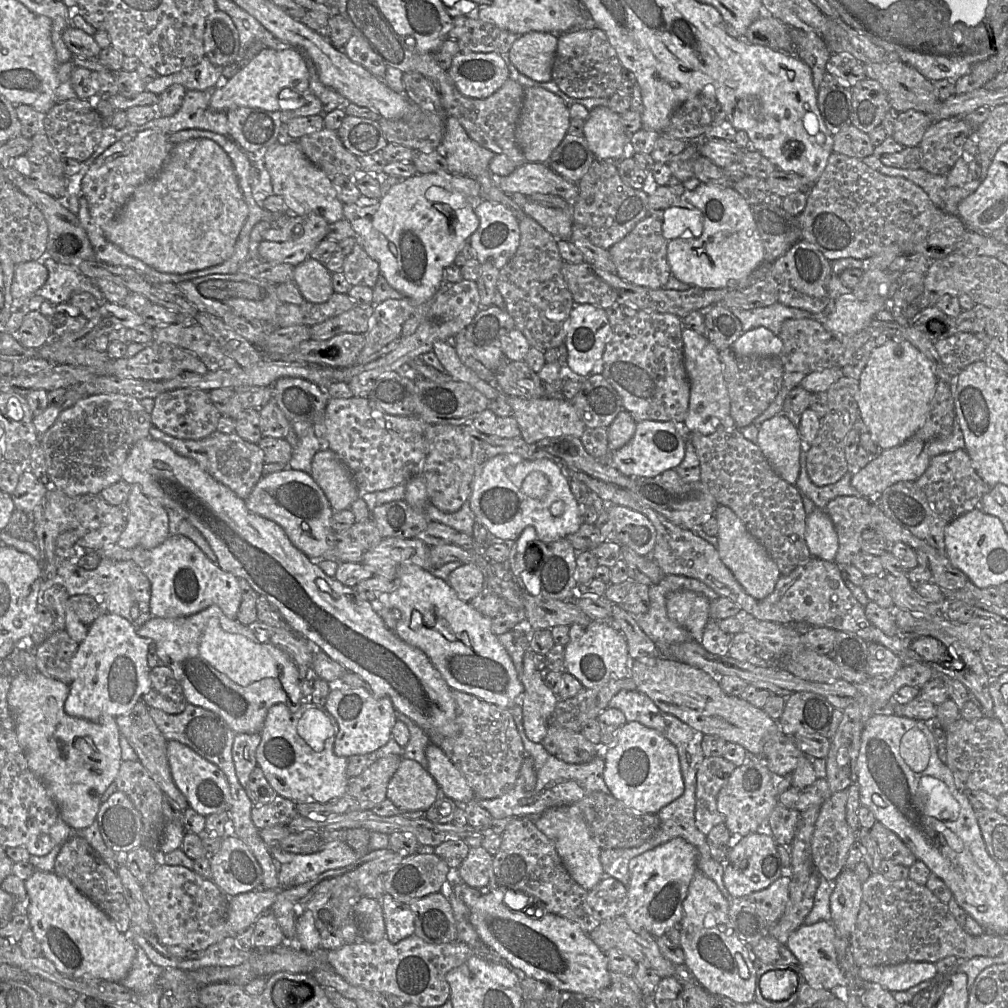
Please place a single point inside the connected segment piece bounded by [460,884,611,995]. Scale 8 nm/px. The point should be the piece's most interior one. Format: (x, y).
(548, 947)

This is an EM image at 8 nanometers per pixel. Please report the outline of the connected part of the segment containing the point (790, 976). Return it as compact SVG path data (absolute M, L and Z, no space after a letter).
M790 968L766 972L759 980L761 995L772 1001L784 1001L794 995L801 983L800 976Z

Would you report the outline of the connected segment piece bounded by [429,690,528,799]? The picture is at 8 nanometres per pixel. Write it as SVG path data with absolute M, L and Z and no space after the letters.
M452 690L452 694L458 710L459 733L442 737L429 732L431 743L437 745L461 771L475 798L497 798L514 788L522 764L528 757L511 710L465 692Z

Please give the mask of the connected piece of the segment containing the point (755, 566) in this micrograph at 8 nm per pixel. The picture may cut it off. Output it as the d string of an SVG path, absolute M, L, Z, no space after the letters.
M719 505L714 515L719 526L716 548L722 562L749 595L758 600L766 598L773 592L781 577L777 564L731 508Z

